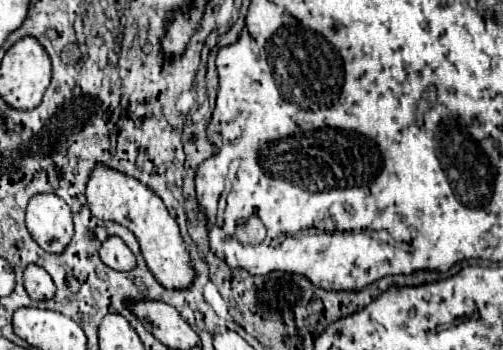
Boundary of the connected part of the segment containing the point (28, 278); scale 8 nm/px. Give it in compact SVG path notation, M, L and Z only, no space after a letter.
M30 264L24 270L24 288L32 300L48 300L56 294L56 284L52 282L50 274L36 264Z

